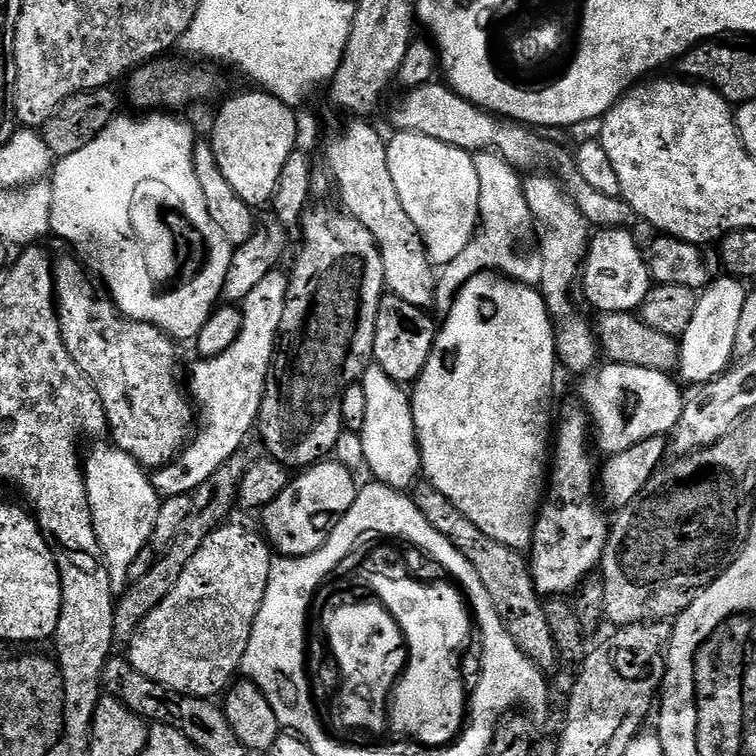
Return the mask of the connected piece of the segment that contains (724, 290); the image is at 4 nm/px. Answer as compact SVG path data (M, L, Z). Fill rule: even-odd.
M727 274L721 277L721 280L720 277L713 279L712 283L699 293L694 318L690 318L690 326L686 326L684 335L678 340L678 376L681 381L689 380L692 386L707 384L708 381L721 376L723 372L728 371L737 355L738 318L742 318L742 306L746 306L748 288L743 279Z

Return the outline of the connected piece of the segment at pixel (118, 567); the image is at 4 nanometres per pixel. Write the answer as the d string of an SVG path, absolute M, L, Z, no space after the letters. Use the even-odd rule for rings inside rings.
M115 446L107 447L96 448L89 456L87 453L82 467L94 534L98 534L98 546L102 546L112 594L119 598L128 589L128 571L134 558L138 558L143 548L149 547L162 497L156 493L149 473L133 456Z

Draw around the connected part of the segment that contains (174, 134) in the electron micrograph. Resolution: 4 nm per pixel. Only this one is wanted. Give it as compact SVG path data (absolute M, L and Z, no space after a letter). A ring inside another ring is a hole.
M117 114L83 150L78 150L69 156L59 157L55 161L56 169L52 172L50 183L52 185L52 213L50 222L52 232L60 235L61 238L80 250L79 255L86 261L87 267L106 284L105 289L112 302L124 316L134 321L144 321L147 324L162 329L172 337L173 341L180 340L195 341L196 336L206 326L210 314L215 312L222 300L224 283L226 282L226 270L230 270L230 258L234 251L233 245L225 240L221 232L216 229L216 223L210 218L210 210L206 210L206 194L202 194L202 186L198 186L198 174L194 174L194 162L192 155L198 143L196 132L184 120L175 120L172 114L144 114L141 120L135 120L132 116ZM76 176L84 176L88 180L88 188L80 184L80 188L68 188L64 192L64 180L72 180L76 184ZM151 180L161 180L178 193L180 200L188 209L188 216L195 221L198 228L205 231L208 244L211 245L211 267L204 271L204 275L198 277L198 283L191 288L184 288L184 291L176 292L175 295L167 295L165 299L156 296L156 290L152 288L153 279L146 276L144 266L140 264L140 258L136 252L128 250L130 240L124 236L128 232L128 208L132 185L139 187Z

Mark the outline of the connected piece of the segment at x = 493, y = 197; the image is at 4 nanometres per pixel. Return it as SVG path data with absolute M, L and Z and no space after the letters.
M477 152L473 155L472 161L474 162L474 170L478 170L480 218L476 234L472 237L470 246L466 246L466 250L462 250L462 254L458 254L458 258L454 258L454 262L443 265L443 268L439 271L433 305L435 311L438 310L440 312L439 315L442 316L447 315L449 309L452 308L455 297L460 292L462 285L470 282L470 278L474 278L479 272L499 270L501 273L507 274L509 277L529 286L539 285L542 278L542 262L544 260L540 257L539 251L533 250L537 234L532 223L530 206L526 206L524 180L521 173L517 169L510 167L496 152Z

